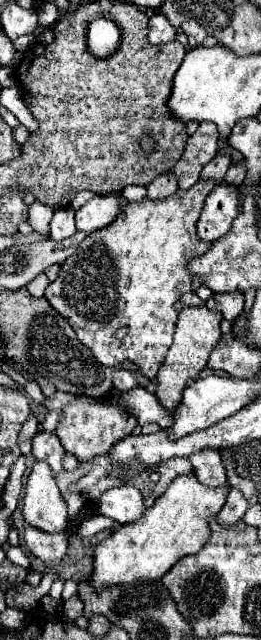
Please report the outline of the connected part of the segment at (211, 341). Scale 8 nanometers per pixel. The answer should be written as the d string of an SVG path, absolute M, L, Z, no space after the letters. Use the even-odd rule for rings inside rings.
M205 303L201 307L183 307L179 311L179 319L177 319L177 329L173 335L173 345L167 351L165 361L159 367L157 373L157 381L159 381L159 389L157 389L157 397L161 401L161 405L167 411L173 411L173 407L179 403L181 393L185 389L185 383L189 379L197 379L199 371L207 365L207 357L211 353L211 349L219 343L221 339L221 331L219 331L219 323L223 321L221 313L215 313L211 309L205 307Z

